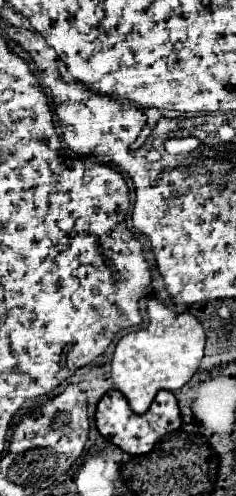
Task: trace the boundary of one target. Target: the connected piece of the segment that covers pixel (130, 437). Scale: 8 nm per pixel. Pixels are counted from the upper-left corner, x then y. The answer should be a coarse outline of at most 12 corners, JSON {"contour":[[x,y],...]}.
{"contour":[[110,390],[96,408],[100,434],[140,456],[180,428],[180,410],[160,390],[144,414]]}

